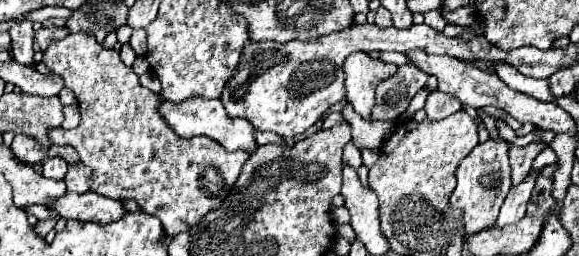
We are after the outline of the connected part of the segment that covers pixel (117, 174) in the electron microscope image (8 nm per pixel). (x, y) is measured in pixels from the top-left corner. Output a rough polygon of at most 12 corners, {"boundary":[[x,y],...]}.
{"boundary":[[84,31],[44,65],[75,94],[90,191],[168,237],[218,207],[250,157],[176,137],[116,49]]}

